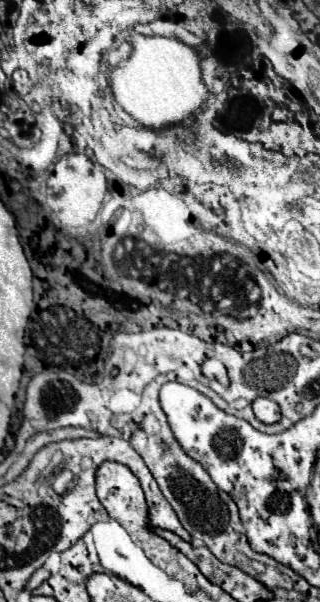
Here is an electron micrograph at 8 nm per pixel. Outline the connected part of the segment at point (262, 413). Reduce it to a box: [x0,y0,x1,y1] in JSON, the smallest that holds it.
[253,396,281,424]

